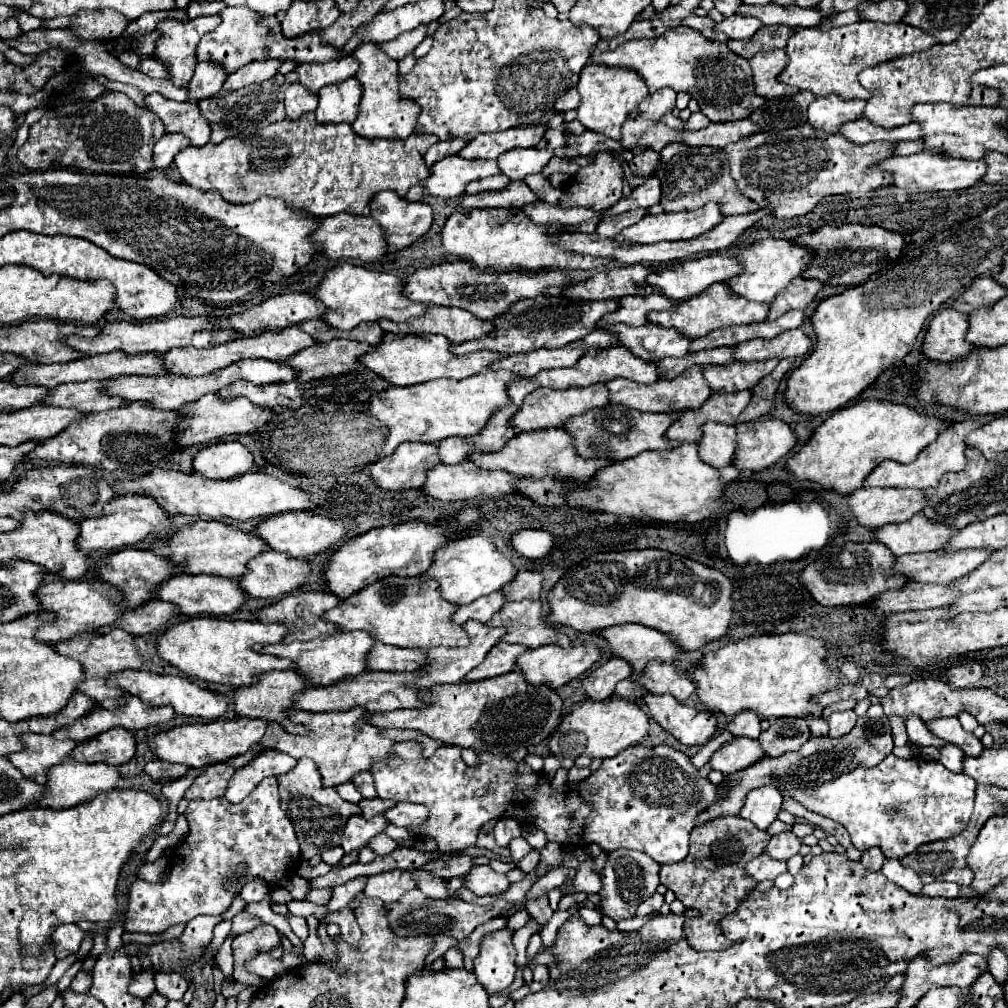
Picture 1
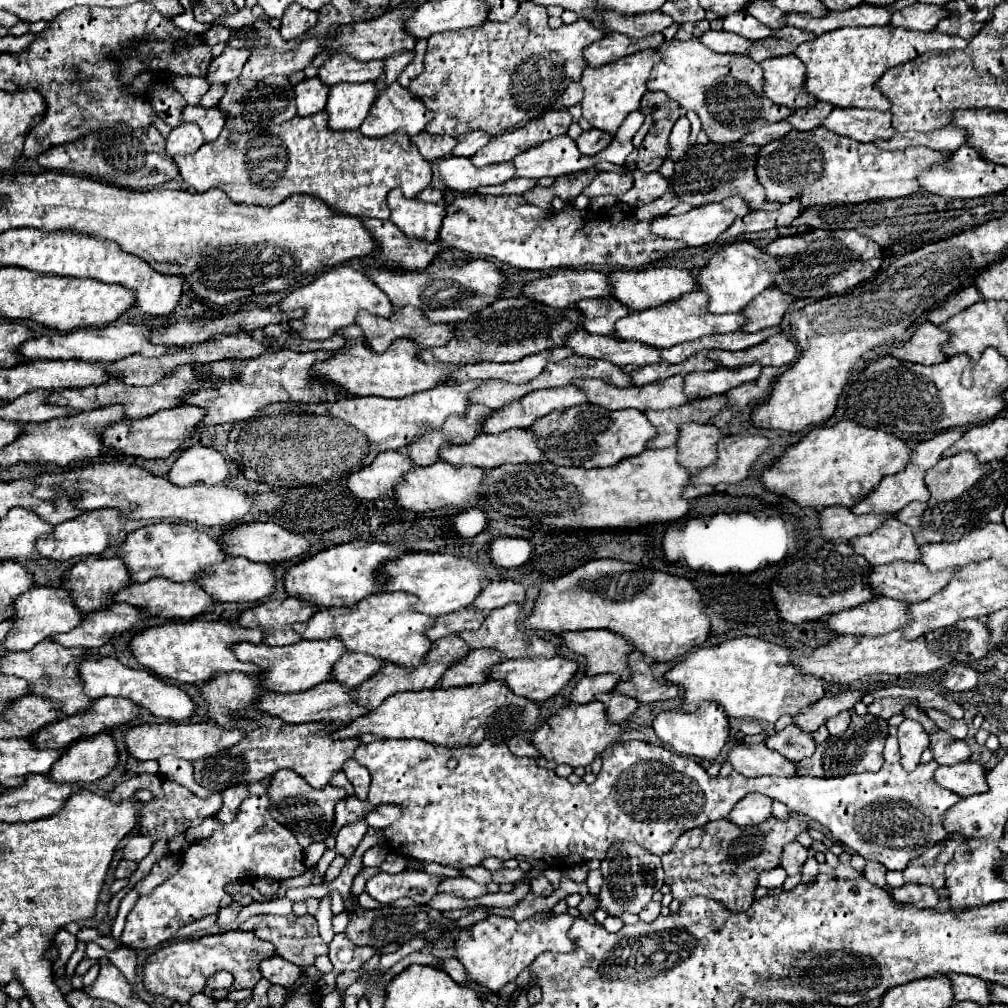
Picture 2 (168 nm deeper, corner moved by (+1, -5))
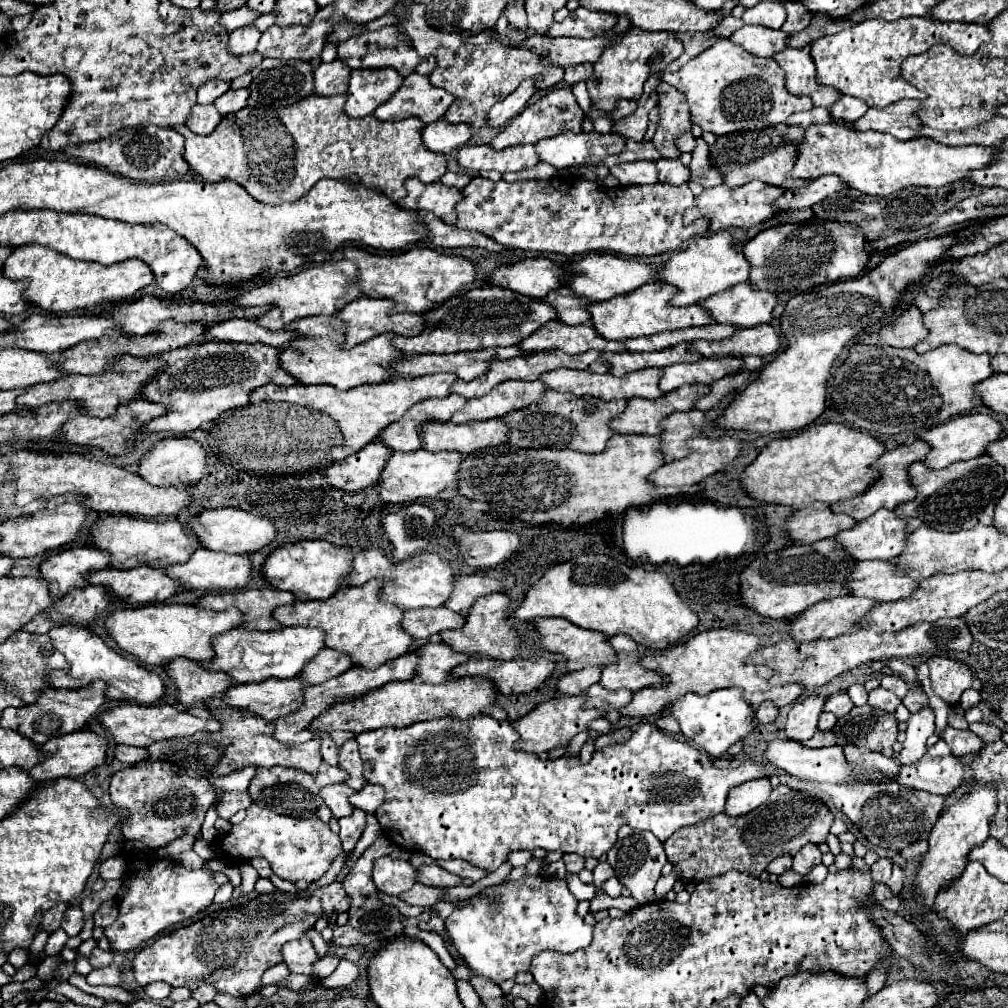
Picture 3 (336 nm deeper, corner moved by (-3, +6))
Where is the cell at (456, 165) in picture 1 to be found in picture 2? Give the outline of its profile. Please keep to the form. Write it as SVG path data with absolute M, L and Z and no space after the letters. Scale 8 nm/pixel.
M451 156L439 162L439 172L443 182L457 192L475 192L479 186L503 184L515 176L513 162L489 164L483 168L473 166L471 158Z

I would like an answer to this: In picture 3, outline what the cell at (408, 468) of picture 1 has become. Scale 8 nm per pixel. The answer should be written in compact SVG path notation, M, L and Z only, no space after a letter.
M373 441L353 457L347 457L345 461L333 463L325 477L327 481L345 491L361 491L367 487L377 485L381 471L385 469L387 461L391 459L393 451L383 441Z

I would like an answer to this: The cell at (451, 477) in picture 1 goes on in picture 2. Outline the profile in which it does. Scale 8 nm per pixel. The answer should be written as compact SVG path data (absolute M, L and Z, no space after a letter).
M437 462L431 466L413 466L407 472L405 482L397 484L395 488L395 504L411 512L437 510L443 506L461 506L469 500L471 494L479 490L481 480L483 470L477 466L451 466L447 462Z

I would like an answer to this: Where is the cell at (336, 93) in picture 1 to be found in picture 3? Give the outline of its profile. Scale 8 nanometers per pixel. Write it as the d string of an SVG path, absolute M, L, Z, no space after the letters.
M393 68L351 71L345 113L349 117L367 117L385 103L401 85L403 77Z

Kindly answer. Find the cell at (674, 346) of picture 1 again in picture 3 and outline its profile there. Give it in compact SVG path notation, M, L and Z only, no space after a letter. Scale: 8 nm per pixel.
M549 321L549 325L545 325L545 329L539 329L539 333L533 333L529 341L521 341L521 349L533 349L533 351L561 349L569 355L585 353L591 349L617 351L617 353L627 351L625 343L601 337L591 323L567 325L561 321Z

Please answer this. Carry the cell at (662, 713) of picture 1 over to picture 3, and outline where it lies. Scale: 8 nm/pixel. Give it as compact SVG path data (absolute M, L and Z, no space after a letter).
M717 689L707 695L689 693L665 709L667 717L677 719L681 733L711 757L721 757L727 749L753 731L753 711L741 701L741 689Z

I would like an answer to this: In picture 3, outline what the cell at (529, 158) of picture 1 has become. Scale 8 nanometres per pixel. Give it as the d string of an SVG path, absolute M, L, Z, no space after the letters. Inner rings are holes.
M567 131L567 133L559 133L555 137L547 137L535 143L539 161L545 161L557 169L575 167L581 163L597 163L605 155L621 153L623 147L625 147L625 139L621 137L621 134L603 135L595 131L580 132L577 135ZM610 138L611 143L606 143L605 139L610 140Z

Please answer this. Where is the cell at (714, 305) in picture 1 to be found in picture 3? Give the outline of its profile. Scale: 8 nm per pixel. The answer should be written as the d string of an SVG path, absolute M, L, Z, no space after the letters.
M649 283L641 289L635 289L633 293L625 293L621 297L613 297L609 301L593 303L591 323L605 339L635 339L635 337L647 337L657 335L661 331L673 331L673 329L685 329L685 327L699 327L699 325L711 325L713 317L711 313L701 305L687 305L687 307L675 307L671 305L671 297L679 293L677 287L665 285L665 283Z

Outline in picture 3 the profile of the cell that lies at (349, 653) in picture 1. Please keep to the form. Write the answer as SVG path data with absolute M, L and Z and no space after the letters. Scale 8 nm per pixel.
M283 627L279 631L263 633L249 629L231 629L213 637L215 661L205 663L209 669L225 669L237 683L259 683L271 677L297 677L303 667L325 647L325 633L311 627Z

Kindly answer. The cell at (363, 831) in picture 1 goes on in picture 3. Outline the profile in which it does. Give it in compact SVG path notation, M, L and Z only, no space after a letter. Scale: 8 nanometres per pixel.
M355 809L353 815L339 819L339 825L341 825L339 837L341 837L345 851L351 851L355 847L355 843L359 841L361 833L365 829L365 815L367 813L361 813L361 809Z

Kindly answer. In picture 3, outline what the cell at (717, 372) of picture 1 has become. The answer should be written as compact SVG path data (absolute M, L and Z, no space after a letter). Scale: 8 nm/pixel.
M713 357L701 359L697 363L677 363L663 369L661 389L675 391L681 385L695 385L695 383L713 383L727 375L739 373L743 367L741 357Z

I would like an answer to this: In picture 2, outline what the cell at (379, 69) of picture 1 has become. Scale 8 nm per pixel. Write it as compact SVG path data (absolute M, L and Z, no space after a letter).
M395 82L379 94L359 130L369 138L381 138L399 128L409 136L415 136L423 132L431 120L433 110L425 108L419 96L413 96L413 92Z

